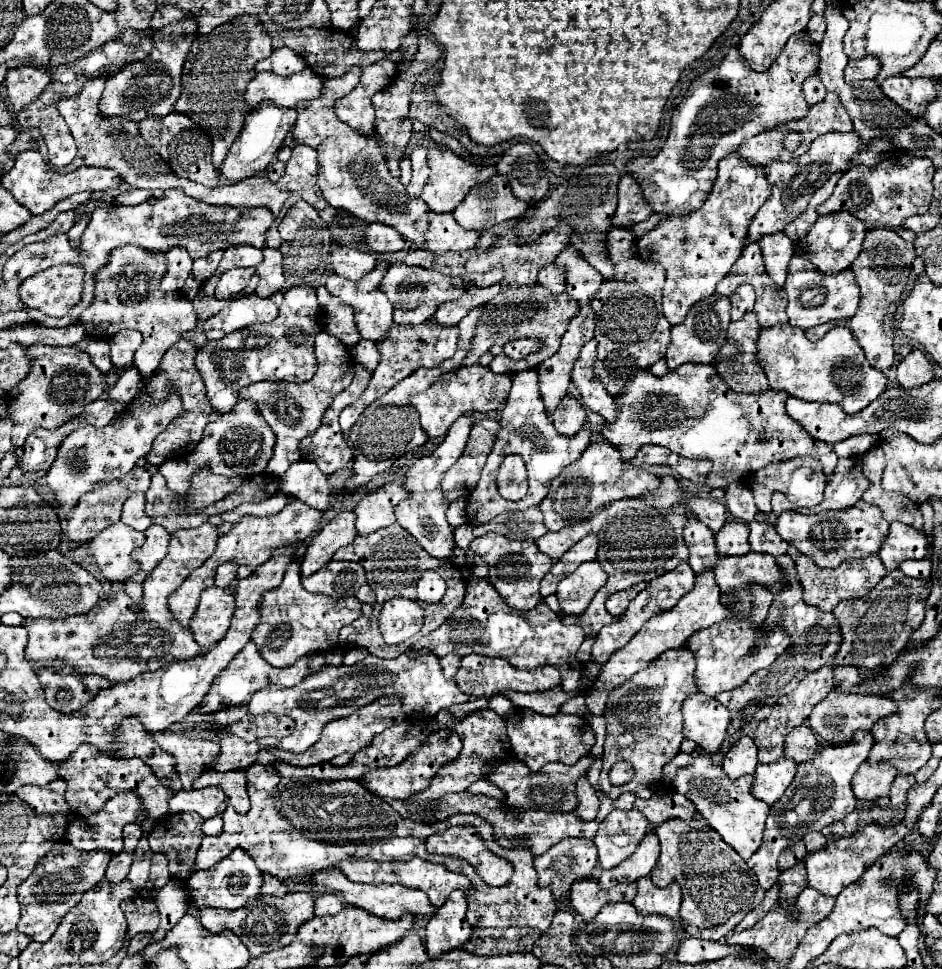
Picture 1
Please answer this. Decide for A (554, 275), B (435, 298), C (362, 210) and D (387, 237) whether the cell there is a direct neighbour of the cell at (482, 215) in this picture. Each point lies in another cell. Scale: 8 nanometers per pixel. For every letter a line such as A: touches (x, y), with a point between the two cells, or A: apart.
A: apart
B: apart
C: touches (461, 225)
D: apart

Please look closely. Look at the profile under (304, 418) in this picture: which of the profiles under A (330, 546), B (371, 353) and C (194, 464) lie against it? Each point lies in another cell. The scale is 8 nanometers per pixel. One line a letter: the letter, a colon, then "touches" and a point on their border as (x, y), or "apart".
A: apart
B: touches (352, 357)
C: touches (267, 424)

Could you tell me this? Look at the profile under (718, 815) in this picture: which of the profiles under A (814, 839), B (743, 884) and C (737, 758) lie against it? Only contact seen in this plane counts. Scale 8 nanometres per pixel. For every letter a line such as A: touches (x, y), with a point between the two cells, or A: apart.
A: apart
B: touches (723, 839)
C: touches (732, 778)

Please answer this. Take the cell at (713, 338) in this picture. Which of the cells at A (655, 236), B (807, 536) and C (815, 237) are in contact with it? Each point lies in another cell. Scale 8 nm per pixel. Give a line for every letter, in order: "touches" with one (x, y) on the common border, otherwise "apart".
A: touches (690, 309)
B: apart
C: apart

